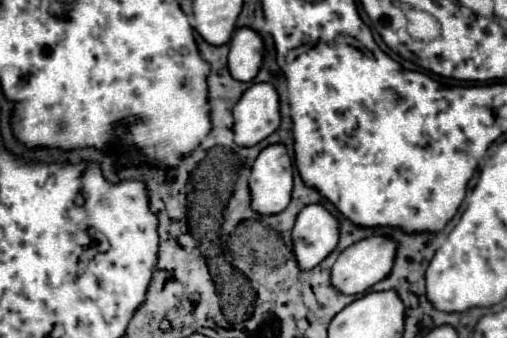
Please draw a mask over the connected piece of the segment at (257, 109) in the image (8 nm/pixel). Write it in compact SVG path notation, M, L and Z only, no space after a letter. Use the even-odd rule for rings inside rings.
M272 84L250 86L234 106L234 140L254 146L280 126L280 100Z

